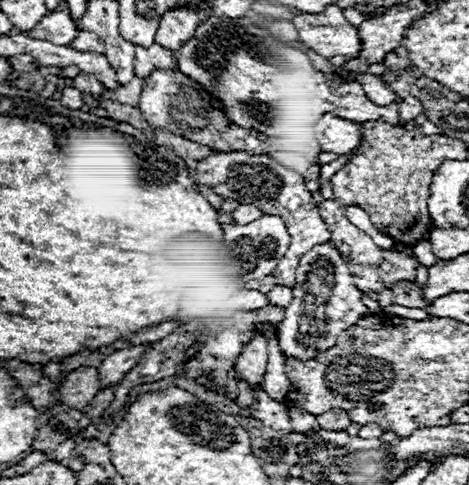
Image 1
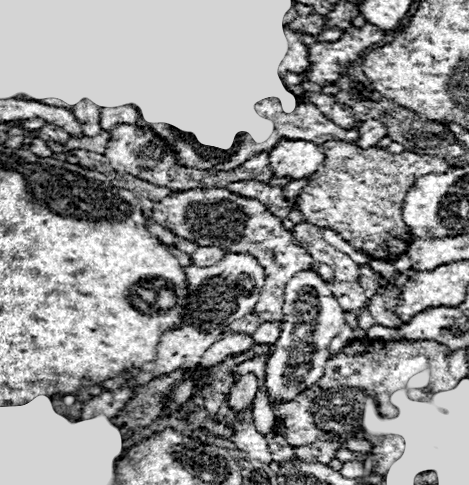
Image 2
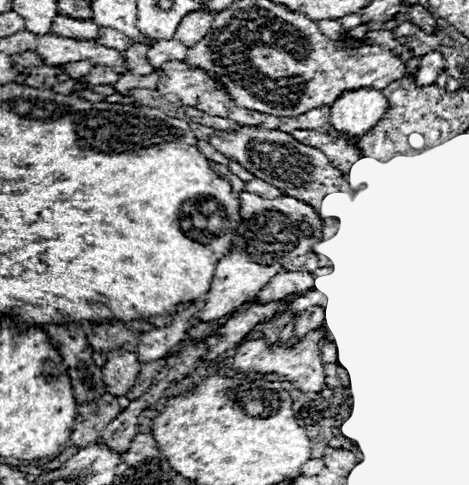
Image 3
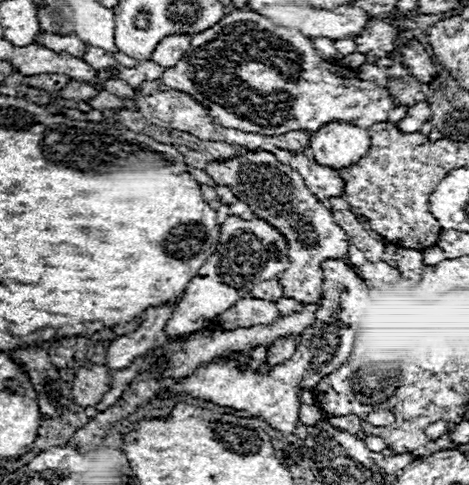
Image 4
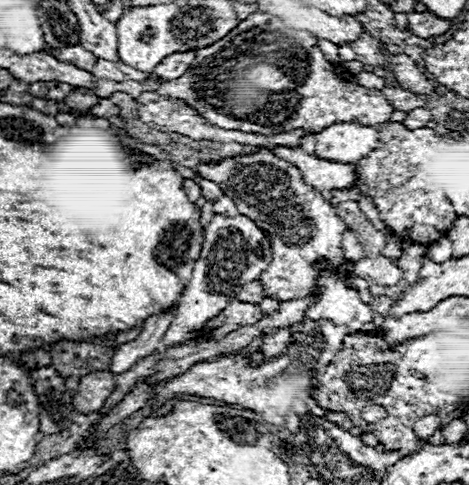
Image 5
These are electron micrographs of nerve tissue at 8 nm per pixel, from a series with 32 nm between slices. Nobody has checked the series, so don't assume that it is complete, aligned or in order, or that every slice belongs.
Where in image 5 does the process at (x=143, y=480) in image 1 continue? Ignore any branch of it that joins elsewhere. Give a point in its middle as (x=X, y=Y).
(x=218, y=457)

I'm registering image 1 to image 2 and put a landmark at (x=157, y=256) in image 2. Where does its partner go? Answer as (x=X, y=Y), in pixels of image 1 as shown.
(x=197, y=213)

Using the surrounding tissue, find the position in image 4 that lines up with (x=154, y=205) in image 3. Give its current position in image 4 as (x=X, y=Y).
(x=140, y=228)

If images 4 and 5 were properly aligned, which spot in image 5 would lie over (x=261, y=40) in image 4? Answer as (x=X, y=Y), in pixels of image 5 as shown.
(x=274, y=40)

